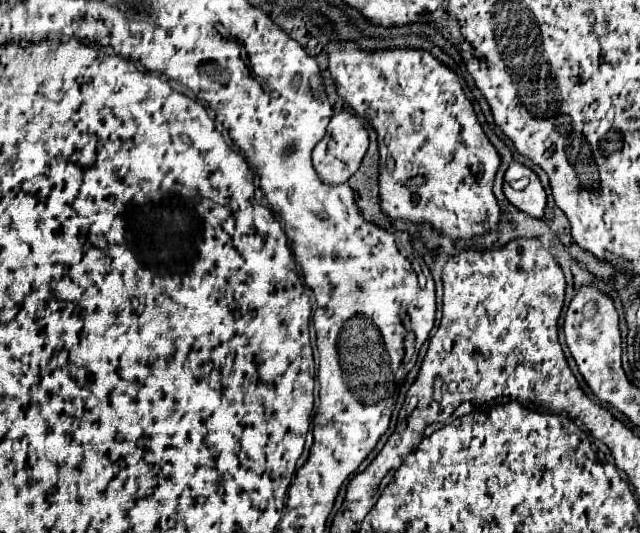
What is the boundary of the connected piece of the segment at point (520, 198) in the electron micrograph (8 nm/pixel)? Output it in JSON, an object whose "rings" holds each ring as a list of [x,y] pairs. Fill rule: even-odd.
{"rings":[[[513,163],[505,173],[503,191],[505,191],[505,197],[519,211],[523,211],[529,217],[543,219],[543,213],[547,207],[545,191],[539,177],[529,167]]]}

